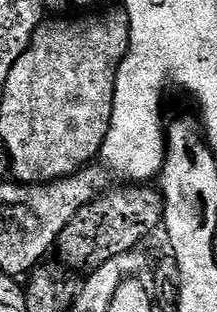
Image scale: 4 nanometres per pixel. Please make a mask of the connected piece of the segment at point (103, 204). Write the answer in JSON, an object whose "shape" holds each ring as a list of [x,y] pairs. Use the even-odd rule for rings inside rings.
{"shape":[[[128,187],[125,193],[105,192],[91,201],[86,207],[66,223],[58,238],[58,253],[69,266],[77,265],[83,271],[91,271],[106,259],[114,259],[118,255],[126,255],[141,248],[140,244],[151,235],[155,229],[161,228],[164,219],[164,197],[159,188]],[[152,188],[152,189],[148,189]]]}

